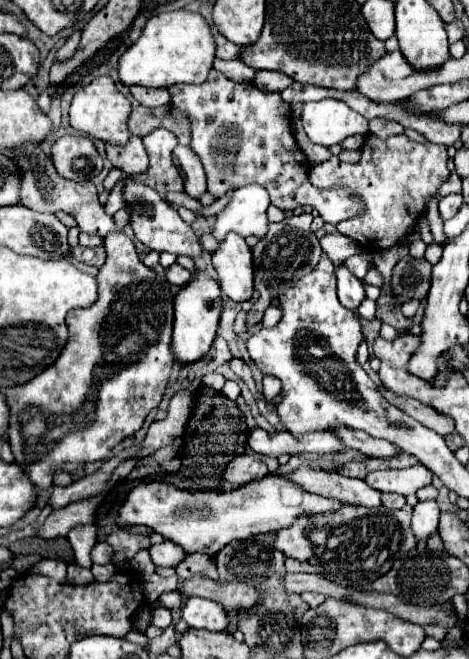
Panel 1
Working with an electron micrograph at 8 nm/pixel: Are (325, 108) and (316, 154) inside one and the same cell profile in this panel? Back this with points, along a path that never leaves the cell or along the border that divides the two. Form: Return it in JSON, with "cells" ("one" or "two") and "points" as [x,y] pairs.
{"cells":"two","points":[[300,117],[305,132],[308,134],[308,137],[314,143],[329,148]]}

